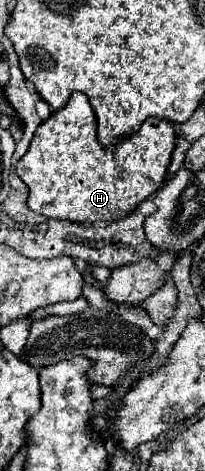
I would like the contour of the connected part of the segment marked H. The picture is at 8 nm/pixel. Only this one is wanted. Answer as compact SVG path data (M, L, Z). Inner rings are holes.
M74 92L68 104L56 110L46 122L42 122L28 146L28 152L18 160L16 172L28 186L28 208L44 214L48 218L60 218L70 222L114 222L130 212L154 194L166 180L166 170L172 158L172 150L176 148L176 132L174 124L160 118L148 118L144 126L136 132L136 136L124 140L124 144L116 146L102 146L96 140L96 116L88 98L80 92Z

